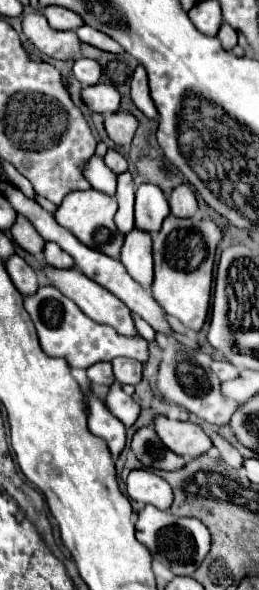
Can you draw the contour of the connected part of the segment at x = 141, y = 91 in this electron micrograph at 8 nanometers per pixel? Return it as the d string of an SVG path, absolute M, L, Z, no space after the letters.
M142 65L136 67L134 77L132 77L132 101L136 103L136 107L150 119L158 117L158 109L150 97L150 87L148 87L148 75L146 69Z

